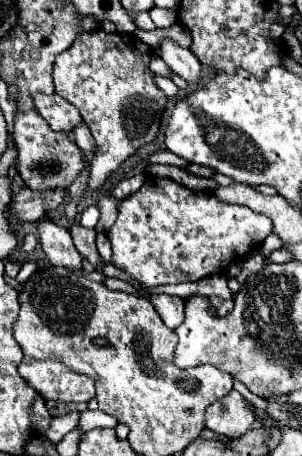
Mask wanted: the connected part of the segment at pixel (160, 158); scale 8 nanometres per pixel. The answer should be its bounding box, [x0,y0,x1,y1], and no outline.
[147,150,187,168]

